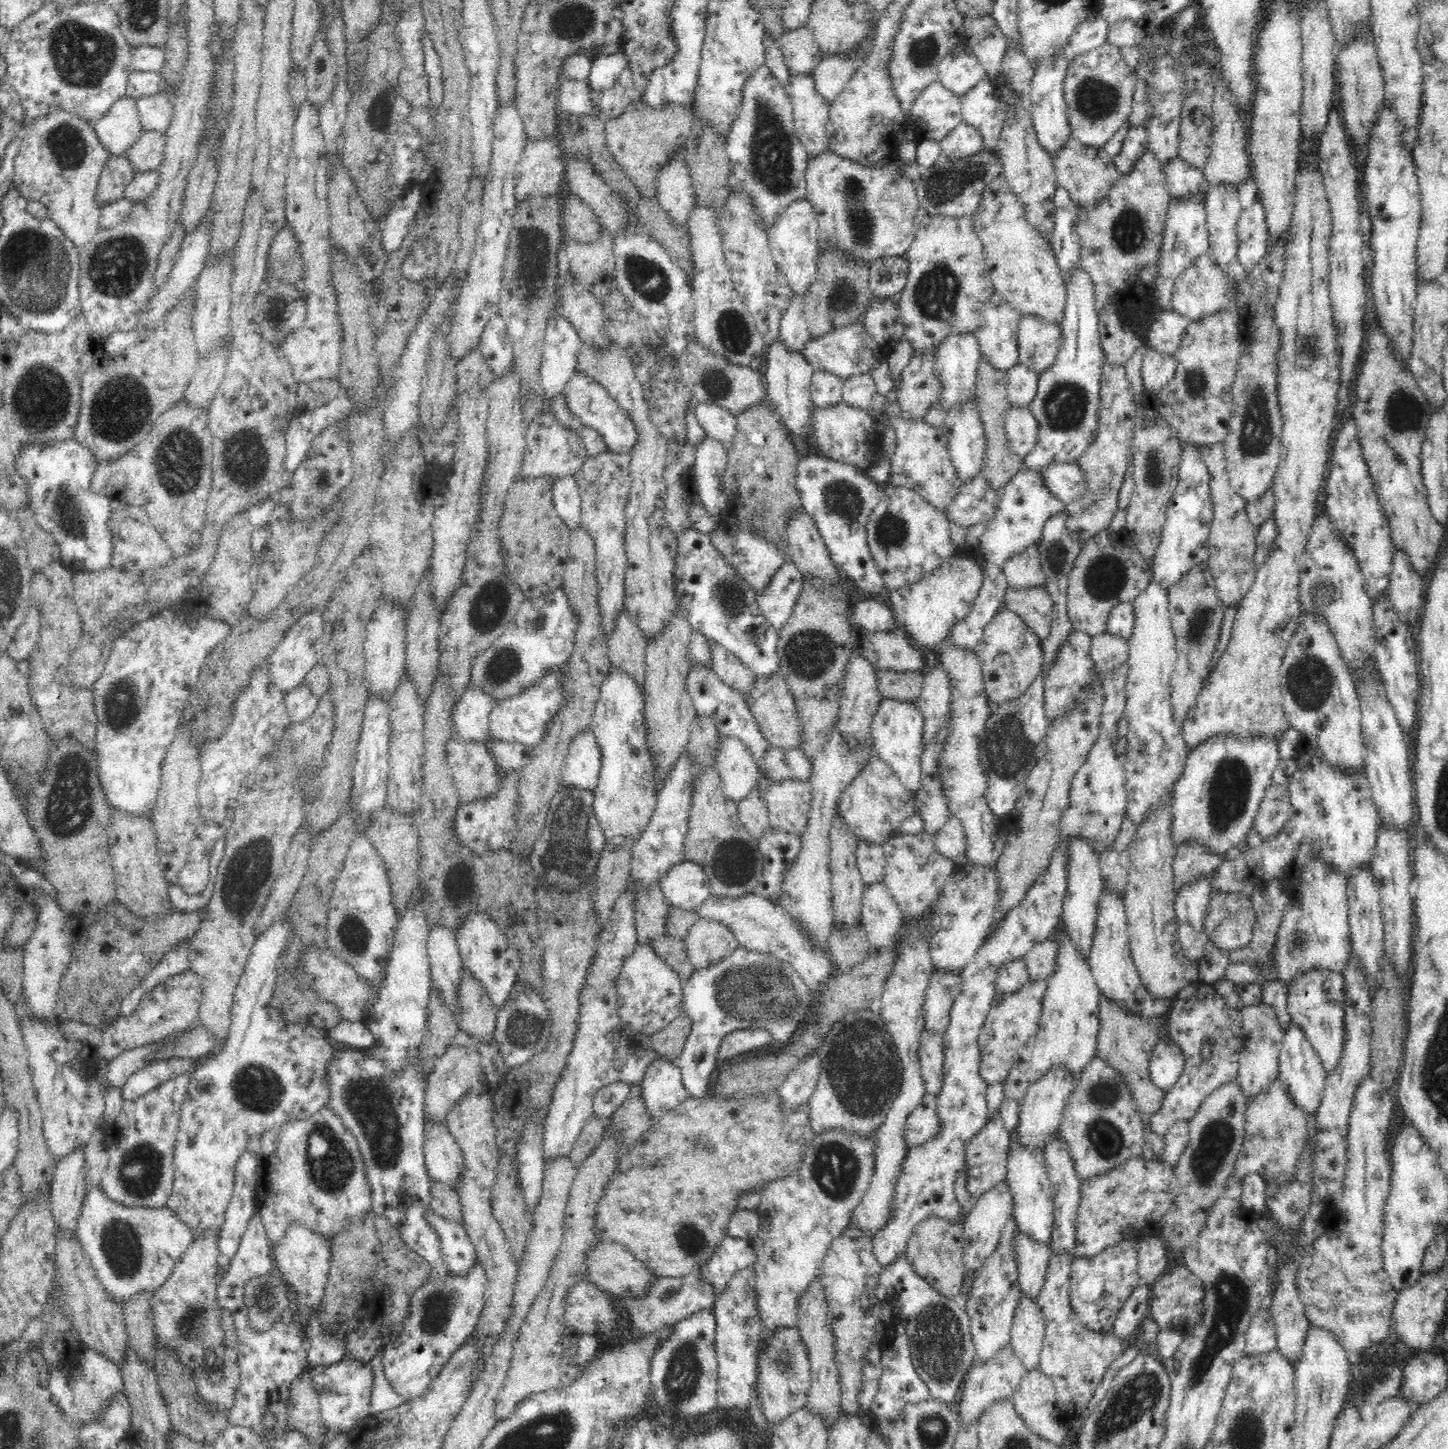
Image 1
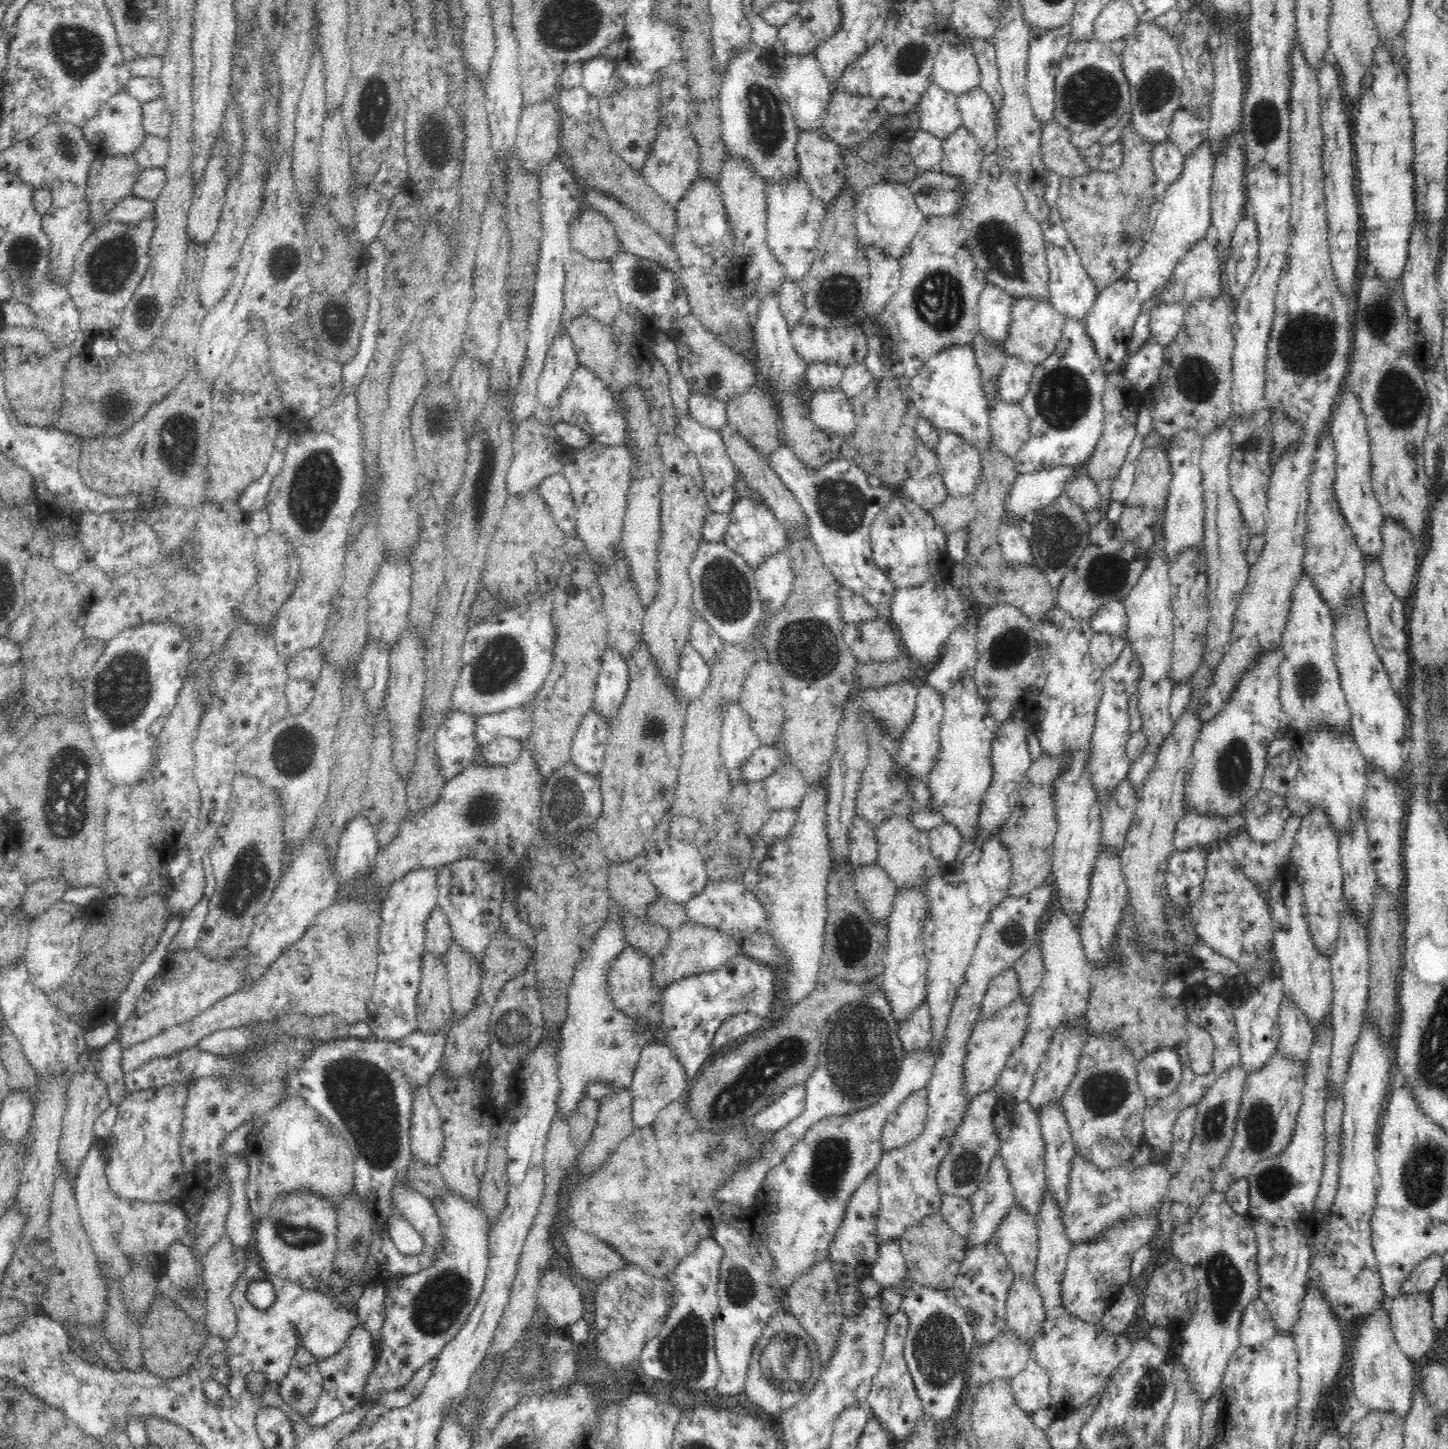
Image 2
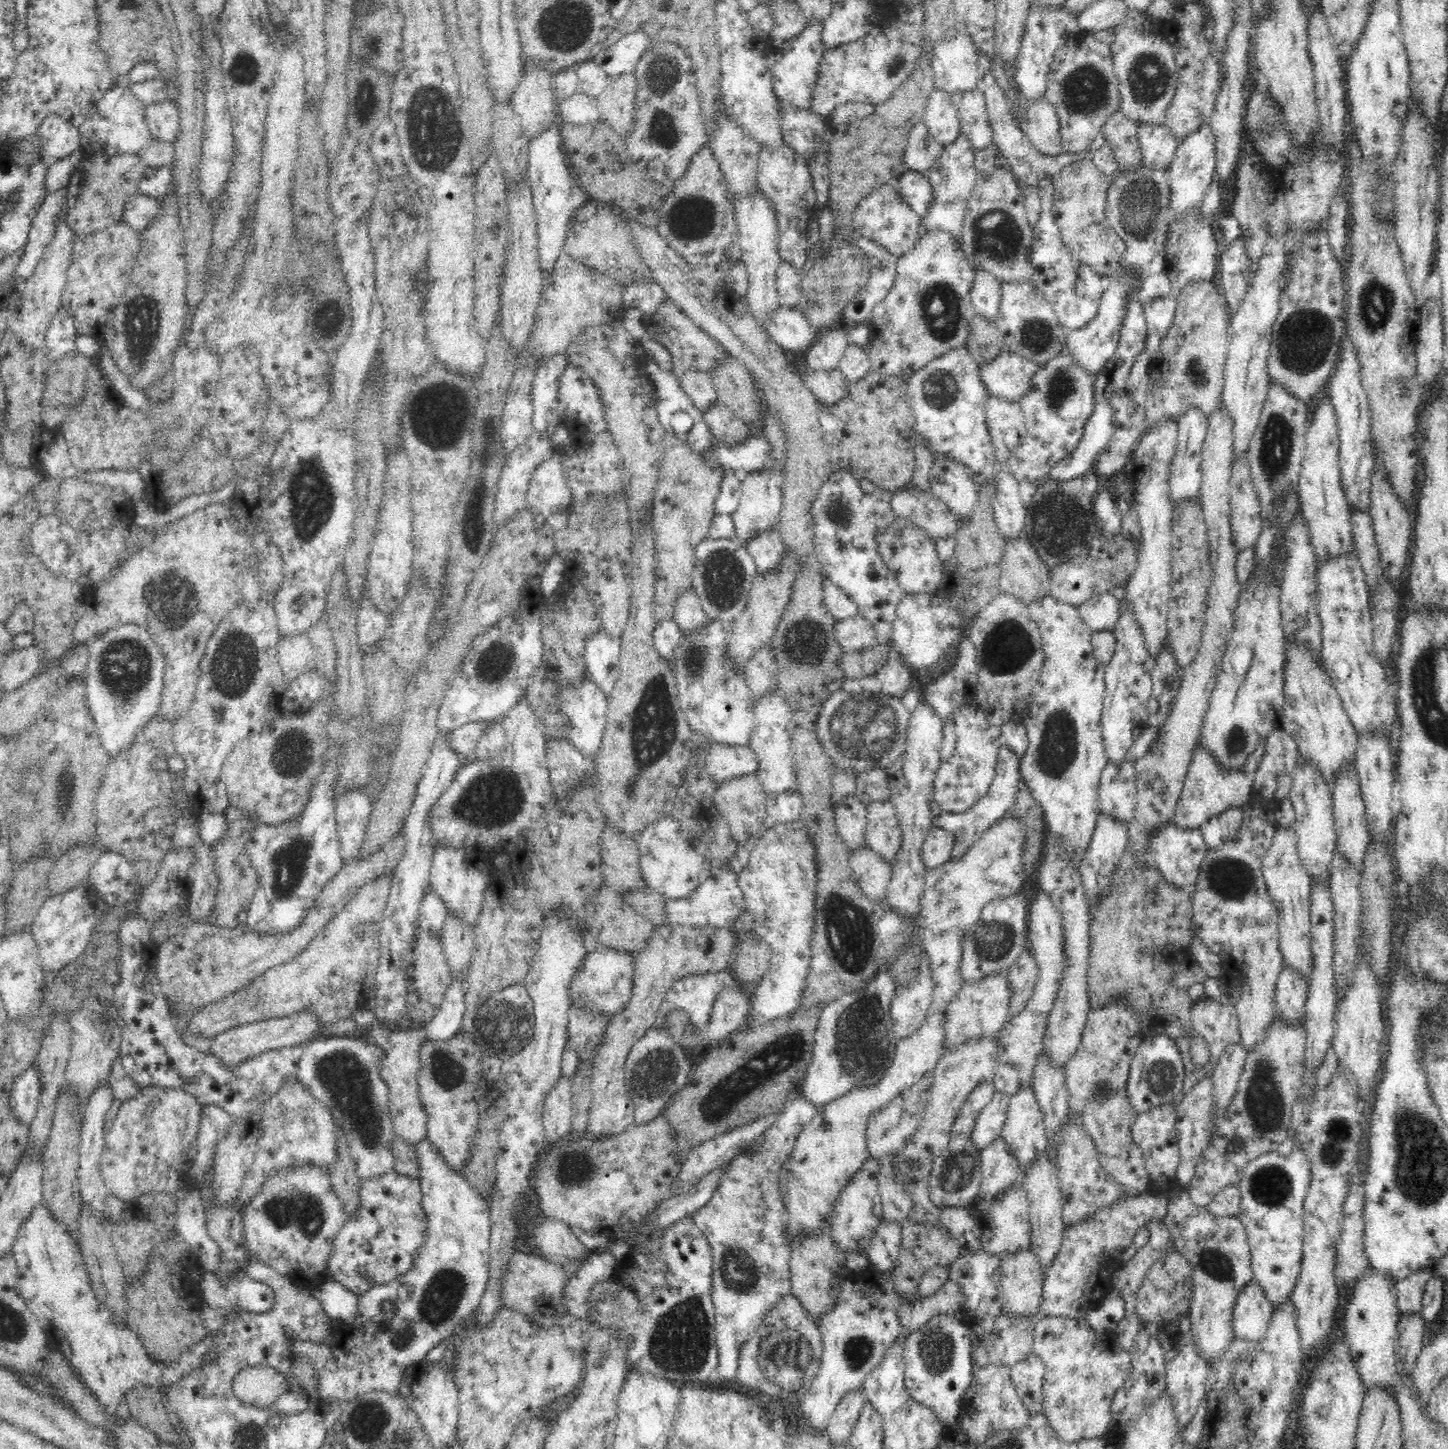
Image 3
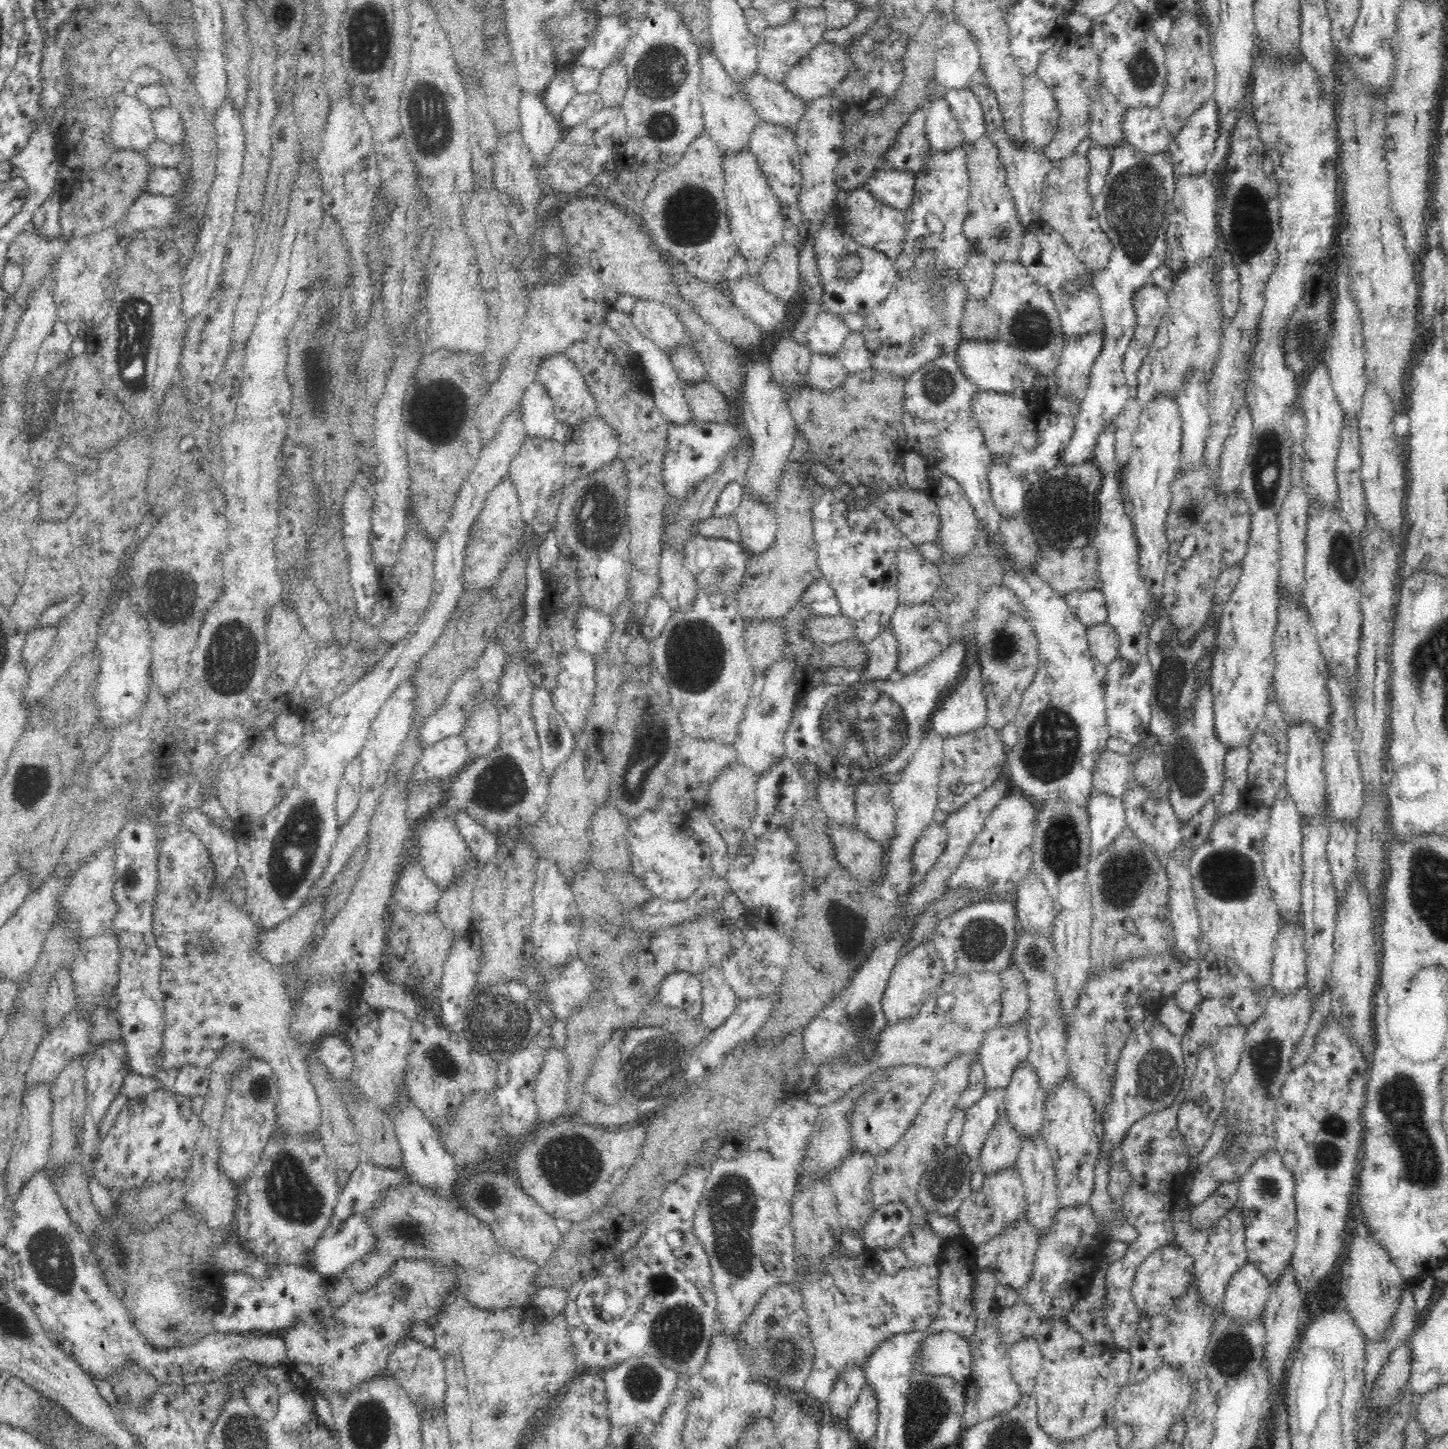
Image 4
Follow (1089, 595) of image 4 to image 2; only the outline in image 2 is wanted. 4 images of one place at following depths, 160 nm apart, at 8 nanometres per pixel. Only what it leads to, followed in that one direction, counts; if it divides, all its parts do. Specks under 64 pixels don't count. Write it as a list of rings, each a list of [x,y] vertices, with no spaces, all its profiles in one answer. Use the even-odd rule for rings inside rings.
[[[1108,601],[1100,605],[1089,624],[1095,633],[1124,636],[1128,626],[1124,601]]]

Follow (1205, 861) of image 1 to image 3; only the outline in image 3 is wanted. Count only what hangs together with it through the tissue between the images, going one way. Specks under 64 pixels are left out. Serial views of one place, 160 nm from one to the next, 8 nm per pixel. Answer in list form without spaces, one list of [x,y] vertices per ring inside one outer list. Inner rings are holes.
[[[1198,744],[1193,750],[1193,760],[1188,774],[1186,774],[1173,820],[1180,829],[1200,827],[1214,814],[1220,816],[1228,807],[1245,808],[1251,801],[1252,787],[1253,776],[1243,772],[1223,770],[1216,761],[1216,757],[1212,757],[1212,753],[1208,753],[1208,748]]]

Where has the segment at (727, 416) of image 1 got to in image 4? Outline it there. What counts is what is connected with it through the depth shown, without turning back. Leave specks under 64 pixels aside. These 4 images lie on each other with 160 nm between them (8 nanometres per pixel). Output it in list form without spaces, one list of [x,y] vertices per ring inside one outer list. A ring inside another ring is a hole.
[[[678,345],[670,354],[674,370],[686,383],[697,383],[707,380],[704,363],[692,345]]]

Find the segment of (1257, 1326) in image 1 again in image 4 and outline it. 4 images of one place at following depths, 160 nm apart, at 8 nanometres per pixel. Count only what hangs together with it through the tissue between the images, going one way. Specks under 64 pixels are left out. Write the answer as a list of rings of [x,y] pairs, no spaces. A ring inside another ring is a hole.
[[[1249,1260],[1228,1281],[1223,1310],[1240,1323],[1253,1323],[1264,1316],[1270,1281]]]

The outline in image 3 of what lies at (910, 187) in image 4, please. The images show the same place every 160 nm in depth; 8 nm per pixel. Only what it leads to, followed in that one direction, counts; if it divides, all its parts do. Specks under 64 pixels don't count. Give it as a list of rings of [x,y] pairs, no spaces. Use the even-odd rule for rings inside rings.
[[[906,170],[894,181],[899,190],[899,195],[923,217],[930,208],[933,188],[924,173]]]

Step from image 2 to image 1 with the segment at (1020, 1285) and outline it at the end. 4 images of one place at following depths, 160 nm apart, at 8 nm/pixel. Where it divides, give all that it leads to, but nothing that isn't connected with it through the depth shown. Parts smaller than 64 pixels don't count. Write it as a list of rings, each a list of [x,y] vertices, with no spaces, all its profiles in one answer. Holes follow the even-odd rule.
[[[1022,1293],[1011,1328],[1009,1345],[1026,1372],[1039,1368],[1040,1353],[1045,1337],[1044,1315],[1032,1297]]]

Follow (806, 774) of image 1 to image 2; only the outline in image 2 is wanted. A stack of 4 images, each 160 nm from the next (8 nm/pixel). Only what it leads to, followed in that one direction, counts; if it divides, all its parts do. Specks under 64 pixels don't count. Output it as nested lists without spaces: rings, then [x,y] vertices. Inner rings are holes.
[[[761,744],[742,766],[742,779],[763,781],[774,774],[778,766],[782,766],[783,756],[774,746]]]

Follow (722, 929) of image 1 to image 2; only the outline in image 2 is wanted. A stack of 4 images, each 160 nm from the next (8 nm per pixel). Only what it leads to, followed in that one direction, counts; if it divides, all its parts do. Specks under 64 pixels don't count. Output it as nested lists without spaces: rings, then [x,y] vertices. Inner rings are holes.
[[[688,921],[680,925],[679,930],[669,933],[667,947],[651,959],[654,969],[654,985],[664,990],[674,982],[685,977],[707,973],[721,968],[733,956],[743,953],[743,948],[726,933],[713,926],[696,924]]]

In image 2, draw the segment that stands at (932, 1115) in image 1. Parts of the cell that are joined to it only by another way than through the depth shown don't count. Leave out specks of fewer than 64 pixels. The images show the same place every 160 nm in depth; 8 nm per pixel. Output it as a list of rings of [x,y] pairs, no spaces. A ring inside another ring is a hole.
[[[927,1087],[915,1090],[888,1116],[880,1137],[883,1151],[902,1148],[923,1133],[929,1103]]]

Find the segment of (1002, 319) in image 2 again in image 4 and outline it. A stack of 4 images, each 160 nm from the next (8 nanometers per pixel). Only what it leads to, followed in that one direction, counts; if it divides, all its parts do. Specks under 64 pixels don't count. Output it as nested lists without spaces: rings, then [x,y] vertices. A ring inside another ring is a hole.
[[[976,250],[969,252],[968,264],[962,270],[961,276],[964,276],[964,284],[971,297],[988,300],[992,292],[995,265],[987,254]]]

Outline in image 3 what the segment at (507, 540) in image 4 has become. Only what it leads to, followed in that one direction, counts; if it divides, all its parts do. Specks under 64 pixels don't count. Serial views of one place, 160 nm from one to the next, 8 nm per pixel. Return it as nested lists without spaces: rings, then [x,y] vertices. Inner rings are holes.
[[[536,429],[528,437],[524,444],[520,444],[516,450],[512,450],[512,454],[505,460],[504,468],[502,468],[502,476],[498,482],[498,492],[496,492],[496,508],[494,508],[494,531],[500,528],[500,524],[504,524],[508,518],[513,518],[527,508],[526,494],[528,492],[528,484],[537,468],[546,460],[551,459],[556,453],[557,447],[550,440],[550,436],[540,434]]]

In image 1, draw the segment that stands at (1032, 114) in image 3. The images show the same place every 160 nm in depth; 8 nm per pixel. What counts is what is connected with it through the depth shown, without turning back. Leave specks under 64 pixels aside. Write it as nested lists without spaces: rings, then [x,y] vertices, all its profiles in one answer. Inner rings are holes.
[[[1072,136],[1068,137],[1068,142],[1054,156],[1051,156],[1051,160],[1058,186],[1064,187],[1070,193],[1070,198],[1081,207],[1091,207],[1099,203],[1099,200],[1105,199],[1109,195],[1108,191],[1122,174],[1103,147],[1082,145]]]

